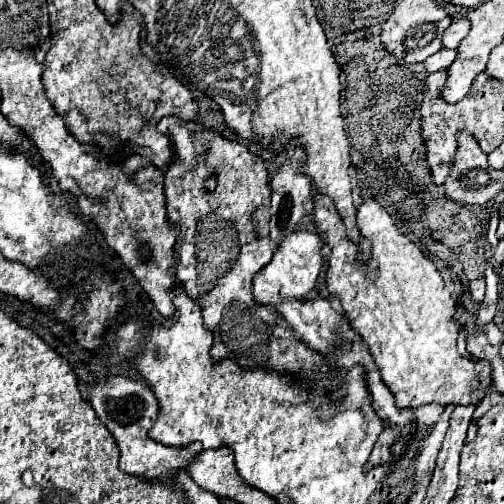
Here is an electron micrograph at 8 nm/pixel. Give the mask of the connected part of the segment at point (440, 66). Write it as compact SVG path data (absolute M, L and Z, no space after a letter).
M442 48L440 52L436 52L436 54L432 54L430 58L424 60L424 70L426 70L426 72L446 70L446 68L452 64L454 58L456 58L456 50L446 50L446 48Z

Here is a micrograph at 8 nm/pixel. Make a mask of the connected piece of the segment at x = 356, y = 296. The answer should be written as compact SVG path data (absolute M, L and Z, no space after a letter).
M362 190L362 206L358 210L358 226L362 230L362 236L372 242L372 258L366 266L356 262L358 244L350 242L346 236L344 222L340 220L334 202L328 200L328 196L314 196L316 214L314 222L320 228L328 248L328 276L326 284L332 296L340 300L340 304L346 310L348 322L360 336L364 336L364 342L370 346L372 358L376 366L380 368L384 384L390 388L390 392L396 398L398 408L418 408L430 402L448 406L478 406L492 384L492 368L488 362L472 362L470 358L462 358L456 348L456 338L460 332L460 324L454 320L456 314L456 302L450 292L446 292L444 280L440 272L436 270L434 262L422 254L420 248L416 248L414 242L410 242L406 236L398 232L392 220L384 220L384 216L370 216L370 202L364 202L364 190Z

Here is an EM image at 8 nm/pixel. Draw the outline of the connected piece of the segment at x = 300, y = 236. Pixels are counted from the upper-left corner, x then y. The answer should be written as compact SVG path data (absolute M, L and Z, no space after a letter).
M294 232L286 236L274 250L274 258L254 276L252 296L258 304L278 304L284 300L302 300L316 284L322 268L322 238L312 232Z

